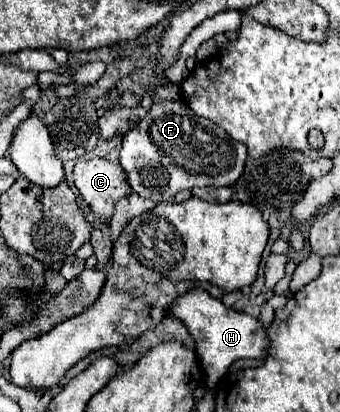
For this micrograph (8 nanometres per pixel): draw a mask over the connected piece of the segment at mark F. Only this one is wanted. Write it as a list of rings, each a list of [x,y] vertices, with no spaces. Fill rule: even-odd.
[[[156,100],[152,110],[122,138],[120,164],[128,176],[128,184],[140,196],[156,204],[172,200],[180,190],[192,186],[232,186],[246,162],[246,146],[228,138],[228,134],[210,120],[194,116],[184,102]],[[196,122],[204,130],[196,130]]]

